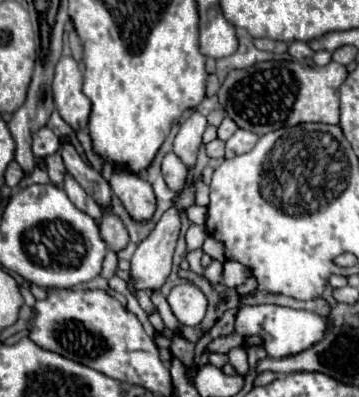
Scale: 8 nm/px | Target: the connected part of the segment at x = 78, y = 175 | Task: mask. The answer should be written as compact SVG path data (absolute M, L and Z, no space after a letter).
M65 136L61 138L61 156L65 162L67 172L81 184L81 188L97 202L97 204L111 204L111 186L103 178L101 172L91 168L81 160L71 140Z

